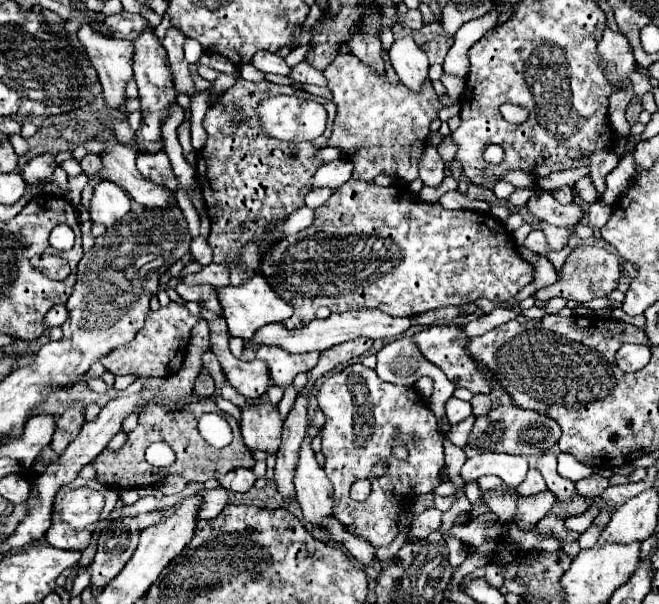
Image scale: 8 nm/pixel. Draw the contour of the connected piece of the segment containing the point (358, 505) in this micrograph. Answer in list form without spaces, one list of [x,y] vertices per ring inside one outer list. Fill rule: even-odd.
[[[361,363],[347,365],[343,371],[331,375],[319,387],[317,403],[327,419],[321,439],[323,455],[327,459],[323,469],[333,483],[333,515],[343,525],[353,525],[353,533],[371,545],[389,545],[397,537],[397,511],[403,505],[403,501],[397,499],[433,493],[441,483],[441,471],[445,467],[445,435],[437,427],[433,411],[415,387],[381,381],[373,369]],[[397,431],[401,431],[403,441],[407,443],[407,461],[399,461],[391,455],[389,443]],[[379,461],[387,463],[387,473],[371,477],[371,471]],[[357,479],[371,481],[371,495],[365,501],[353,501],[349,497],[349,489]]]

